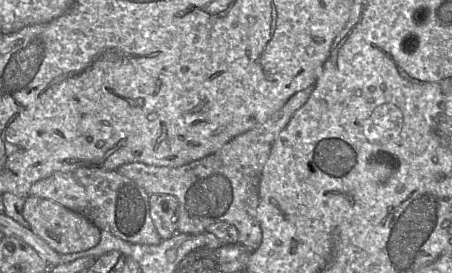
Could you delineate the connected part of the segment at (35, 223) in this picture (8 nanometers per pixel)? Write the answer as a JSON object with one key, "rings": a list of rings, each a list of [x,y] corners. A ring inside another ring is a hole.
{"rings":[[[29,195],[25,199],[22,214],[29,228],[60,255],[85,251],[100,242],[101,229],[93,222],[50,199]]]}

